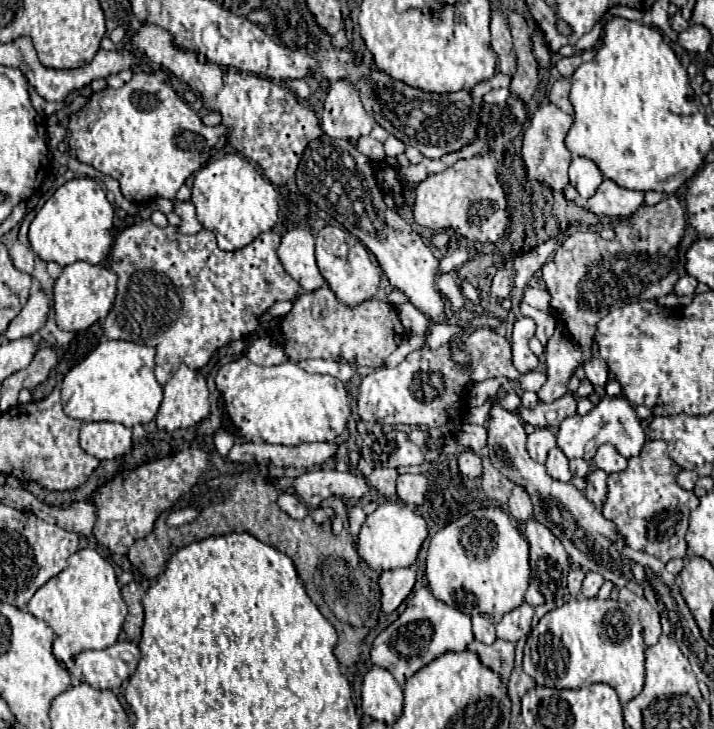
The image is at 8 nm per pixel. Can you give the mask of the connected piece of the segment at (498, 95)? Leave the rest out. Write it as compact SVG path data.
M493 89L483 97L483 101L491 103L491 105L503 105L507 101L507 97L509 97L507 89Z

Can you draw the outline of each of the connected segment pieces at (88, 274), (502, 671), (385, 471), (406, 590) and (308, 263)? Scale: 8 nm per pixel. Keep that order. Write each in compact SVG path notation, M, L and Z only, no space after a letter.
M77 261L63 269L63 275L55 281L53 287L53 307L57 327L63 331L83 331L93 323L107 317L117 293L117 277L113 271L103 265L91 265L85 261Z
M497 639L493 645L483 645L481 641L473 641L469 649L475 651L489 669L499 673L503 677L503 683L507 683L515 659L515 645L511 641Z
M377 467L373 469L373 473L367 477L367 481L371 483L371 487L377 489L377 493L381 493L387 499L395 499L395 483L397 483L397 471L391 467Z
M401 567L401 569L389 569L383 571L379 577L381 585L381 609L383 613L393 613L403 599L411 593L415 585L415 569L413 567Z
M295 228L281 237L277 255L285 271L305 289L315 291L325 285L315 261L315 239L309 230Z

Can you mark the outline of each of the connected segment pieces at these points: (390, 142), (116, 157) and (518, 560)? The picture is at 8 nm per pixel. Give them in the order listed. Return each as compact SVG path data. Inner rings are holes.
M389 135L389 139L385 141L385 155L387 157L397 157L397 155L401 155L405 151L405 145L399 141L399 139L395 139L393 135Z
M163 71L151 75L135 73L131 81L119 89L105 87L105 91L93 93L91 99L69 117L67 129L71 133L69 147L75 157L81 163L95 167L103 175L117 179L123 197L137 203L147 203L157 197L167 197L173 201L177 189L211 159L211 149L215 155L227 143L227 129L223 125L205 127L199 115L177 97Z
M483 507L475 509L457 521L449 523L441 531L435 533L435 537L429 543L429 555L427 555L427 581L433 591L433 595L447 605L471 615L475 609L481 615L489 615L495 623L515 607L519 607L525 601L525 591L529 587L529 541L523 537L523 533L513 525L509 515L501 507Z

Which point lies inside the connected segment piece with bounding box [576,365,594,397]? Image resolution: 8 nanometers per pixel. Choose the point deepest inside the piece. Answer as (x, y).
(585, 389)

